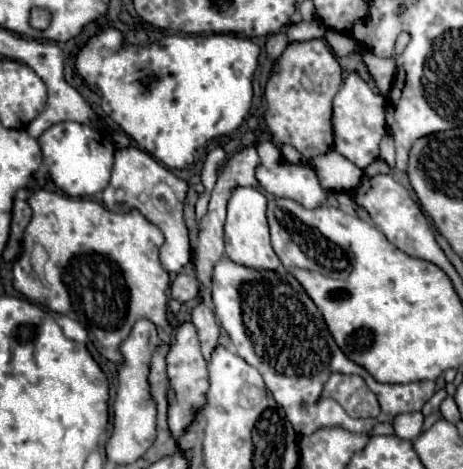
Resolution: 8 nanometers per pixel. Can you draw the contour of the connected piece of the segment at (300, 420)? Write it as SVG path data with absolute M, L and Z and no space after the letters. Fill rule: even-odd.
M224 255L214 265L210 287L216 319L230 335L238 355L260 371L266 387L284 407L286 417L298 435L310 435L324 425L340 425L352 433L370 433L378 421L392 421L398 413L420 411L436 391L434 381L406 385L378 383L362 365L346 359L342 349L334 343L320 309L308 297L298 279L290 271L284 271L284 267L282 271L258 271L242 267ZM332 371L362 375L380 401L380 417L352 419L338 401L320 399L322 385Z

